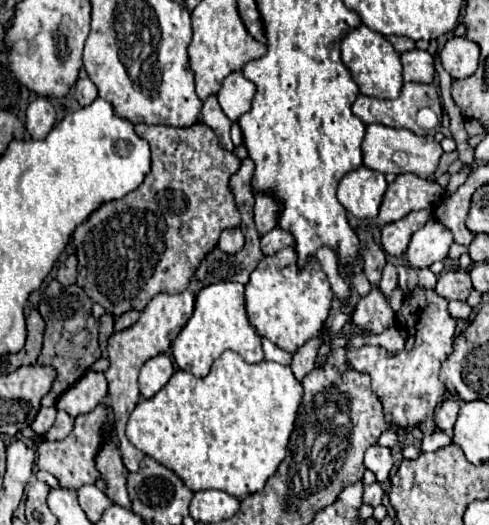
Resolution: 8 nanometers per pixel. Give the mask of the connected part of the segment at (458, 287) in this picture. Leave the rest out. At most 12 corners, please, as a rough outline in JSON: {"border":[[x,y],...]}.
{"border":[[442,271],[434,289],[440,297],[466,301],[468,271]]}

